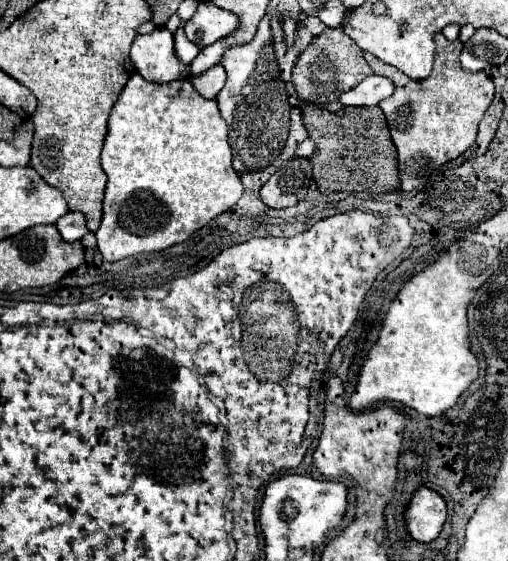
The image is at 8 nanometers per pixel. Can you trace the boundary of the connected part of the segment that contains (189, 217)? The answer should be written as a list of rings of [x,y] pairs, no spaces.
[[[133,74],[127,82],[127,86],[123,88],[121,96],[117,98],[113,110],[111,110],[111,116],[109,116],[109,122],[107,122],[107,136],[105,136],[105,144],[103,144],[103,152],[101,152],[101,166],[107,174],[107,190],[105,190],[105,198],[103,198],[103,218],[101,218],[101,226],[97,228],[95,236],[97,236],[97,248],[99,252],[103,254],[105,260],[109,262],[117,262],[117,260],[123,260],[127,256],[133,256],[133,254],[141,254],[141,252],[155,252],[155,250],[165,250],[169,246],[175,246],[175,244],[181,244],[185,242],[187,238],[191,238],[193,232],[197,232],[199,228],[203,228],[209,220],[213,220],[215,216],[227,212],[231,206],[237,204],[237,200],[241,198],[243,194],[243,184],[241,184],[241,178],[239,174],[233,170],[231,162],[233,162],[233,152],[231,152],[231,146],[229,146],[229,136],[227,136],[227,124],[225,120],[221,118],[219,114],[219,108],[217,108],[217,102],[215,100],[209,100],[209,98],[203,98],[193,82],[189,78],[183,78],[183,80],[173,80],[173,82],[167,82],[167,84],[155,84],[155,82],[147,82],[145,78],[139,78],[139,74]]]

